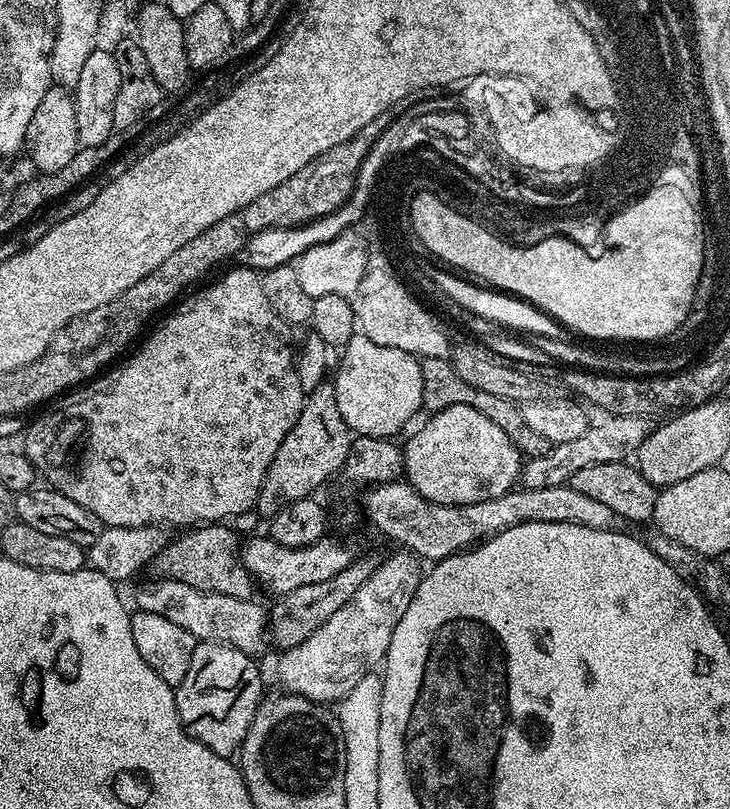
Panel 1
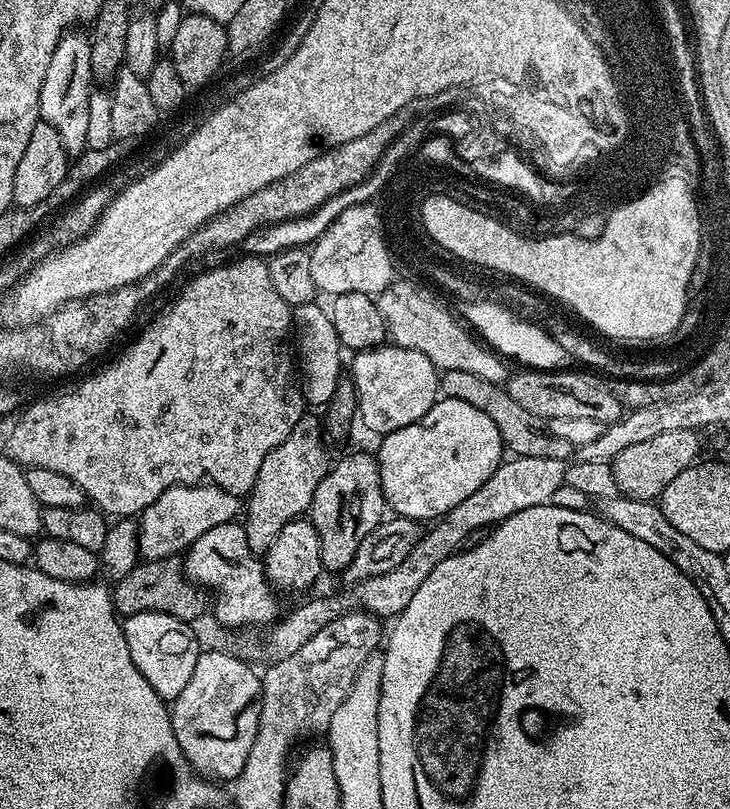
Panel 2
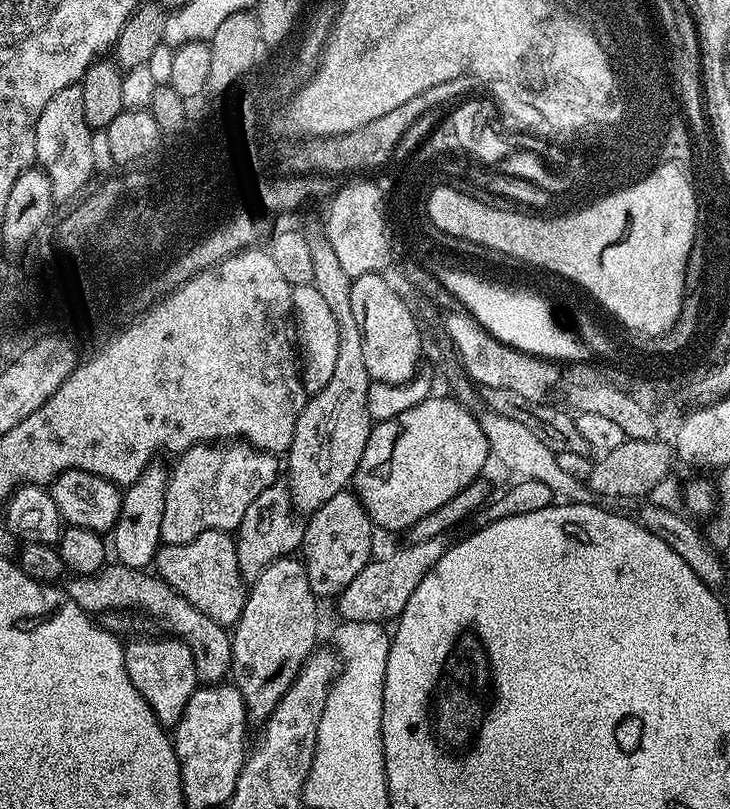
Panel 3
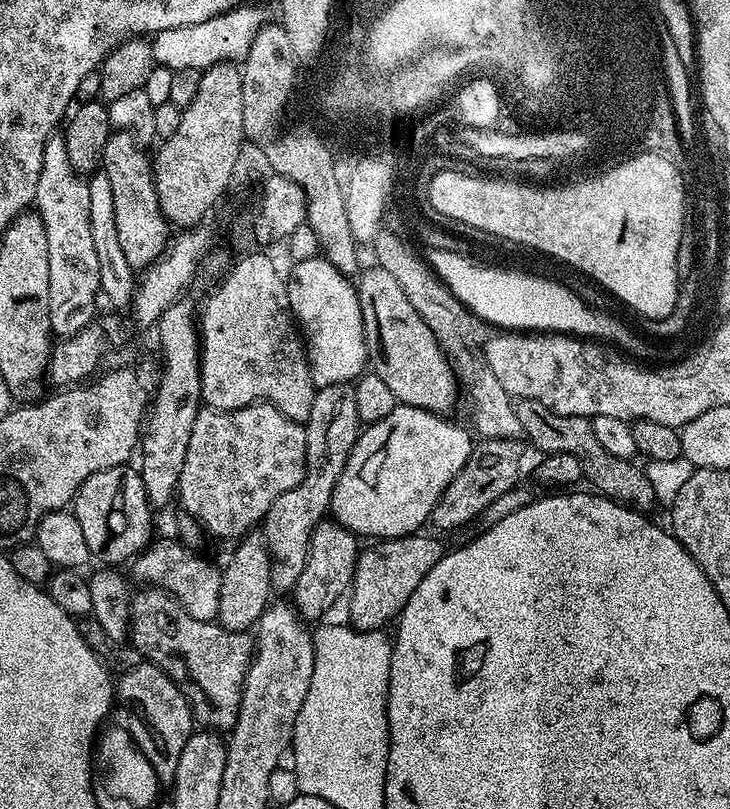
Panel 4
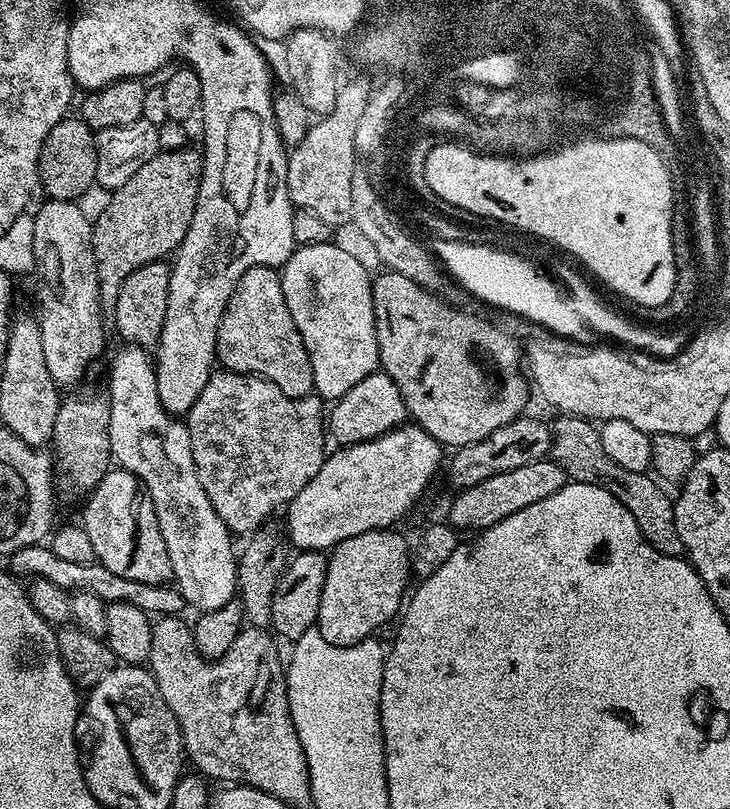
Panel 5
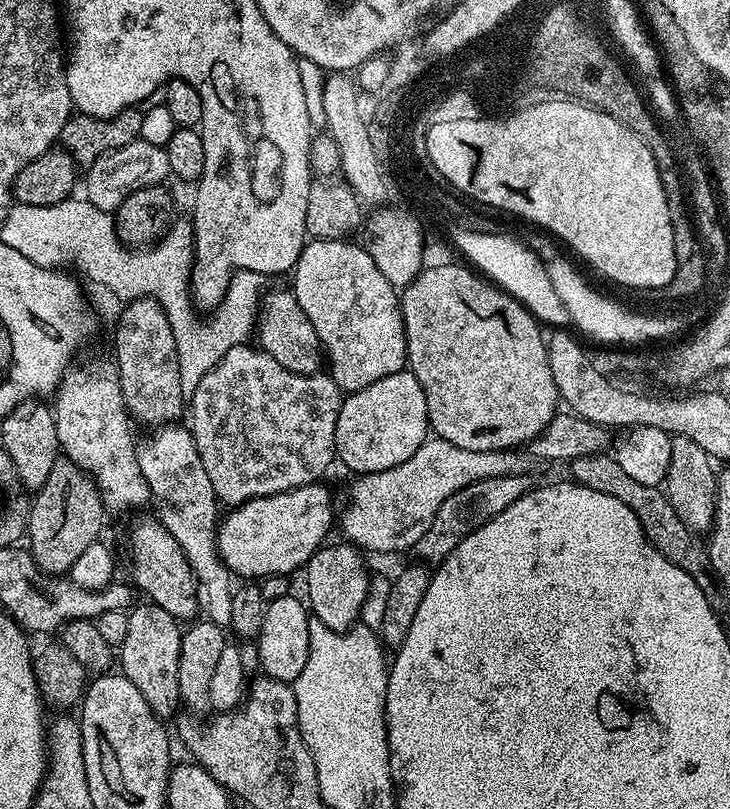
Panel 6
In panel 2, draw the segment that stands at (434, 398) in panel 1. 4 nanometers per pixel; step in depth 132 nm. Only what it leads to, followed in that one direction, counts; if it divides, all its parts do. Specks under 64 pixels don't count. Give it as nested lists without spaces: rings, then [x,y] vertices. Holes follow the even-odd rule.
[[[450,370],[444,372],[440,378],[440,396],[457,400],[458,402],[470,402],[477,410],[482,410],[494,426],[498,426],[498,434],[502,438],[505,449],[512,456],[533,456],[534,458],[558,458],[568,462],[573,459],[574,449],[566,438],[558,438],[554,433],[548,431],[547,427],[536,417],[526,414],[514,398],[510,398],[507,387],[486,382],[486,378],[478,378],[466,370]]]

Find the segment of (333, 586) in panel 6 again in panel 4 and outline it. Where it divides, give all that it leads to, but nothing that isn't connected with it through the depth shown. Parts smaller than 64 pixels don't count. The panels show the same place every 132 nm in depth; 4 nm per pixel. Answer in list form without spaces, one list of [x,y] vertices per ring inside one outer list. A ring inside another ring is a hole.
[[[413,534],[398,539],[381,540],[374,547],[361,549],[356,560],[355,578],[350,589],[351,625],[360,631],[377,631],[403,611],[410,595],[418,588],[422,578],[433,569],[446,551],[436,538]]]

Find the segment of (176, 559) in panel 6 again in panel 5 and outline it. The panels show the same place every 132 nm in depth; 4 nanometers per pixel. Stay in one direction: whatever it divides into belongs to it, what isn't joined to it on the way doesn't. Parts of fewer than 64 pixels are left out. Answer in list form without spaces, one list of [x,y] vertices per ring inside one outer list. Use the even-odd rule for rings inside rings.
[[[113,467],[93,489],[84,504],[82,527],[94,545],[95,563],[134,582],[168,584],[173,579],[170,554],[159,530],[154,503],[144,484],[134,473]]]

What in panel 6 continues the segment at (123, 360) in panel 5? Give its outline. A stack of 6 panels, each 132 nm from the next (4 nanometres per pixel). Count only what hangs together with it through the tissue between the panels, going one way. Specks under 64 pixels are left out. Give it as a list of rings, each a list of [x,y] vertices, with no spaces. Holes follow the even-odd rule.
[[[178,424],[163,425],[152,434],[152,438],[141,439],[136,448],[138,464],[147,485],[150,486],[152,502],[158,510],[157,519],[182,546],[196,576],[200,612],[205,619],[226,628],[230,626],[234,588],[233,585],[230,586],[231,572],[216,553],[216,529],[220,518],[220,506],[191,431],[187,427],[180,427]]]

